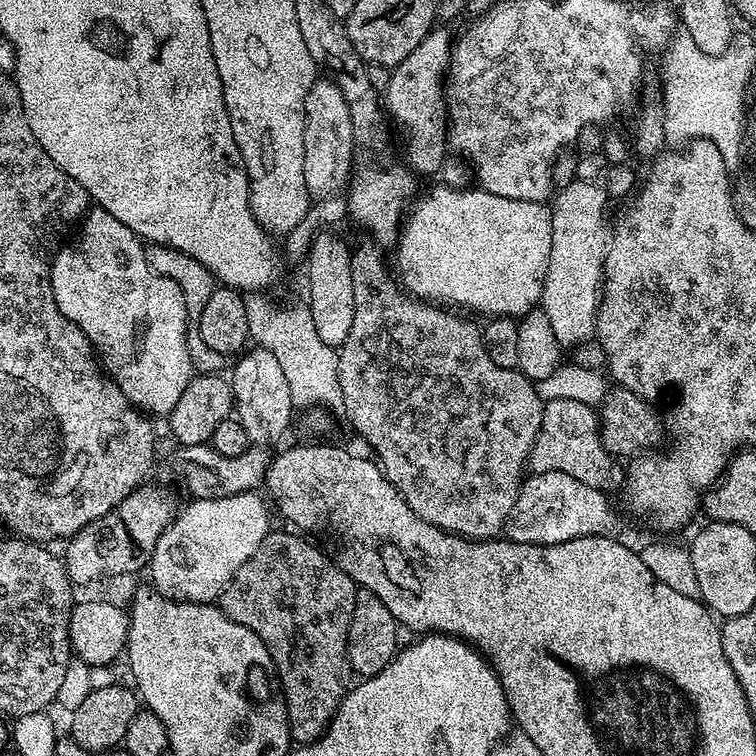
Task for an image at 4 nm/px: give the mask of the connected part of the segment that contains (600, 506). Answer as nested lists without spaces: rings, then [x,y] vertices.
[[[538,472],[520,485],[520,497],[508,515],[507,539],[519,544],[557,544],[583,536],[606,536],[615,533],[616,512],[609,493],[594,490],[578,478],[561,472]]]

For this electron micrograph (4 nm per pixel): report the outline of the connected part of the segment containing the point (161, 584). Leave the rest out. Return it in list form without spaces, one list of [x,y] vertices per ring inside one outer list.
[[[243,492],[226,498],[213,500],[192,500],[177,511],[176,519],[158,538],[152,551],[150,569],[152,568],[151,587],[171,600],[185,600],[195,604],[211,604],[219,601],[226,586],[238,574],[238,570],[258,550],[262,538],[270,531],[268,525],[268,508],[263,495],[256,492]]]

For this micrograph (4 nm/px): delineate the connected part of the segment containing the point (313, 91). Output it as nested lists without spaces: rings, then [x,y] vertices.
[[[318,78],[306,94],[304,145],[306,154],[302,158],[302,174],[306,174],[309,197],[332,196],[340,191],[343,193],[349,187],[354,172],[354,153],[357,147],[350,106],[346,106],[342,90],[330,78]]]

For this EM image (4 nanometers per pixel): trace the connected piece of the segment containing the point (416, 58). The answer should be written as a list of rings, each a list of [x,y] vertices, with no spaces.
[[[444,26],[433,27],[426,38],[422,38],[422,42],[418,42],[418,46],[414,46],[414,50],[396,64],[390,74],[390,86],[386,86],[382,94],[382,104],[391,123],[404,131],[403,163],[421,177],[438,171],[444,164],[444,155],[450,152],[447,145],[446,77],[454,36],[440,27]]]

